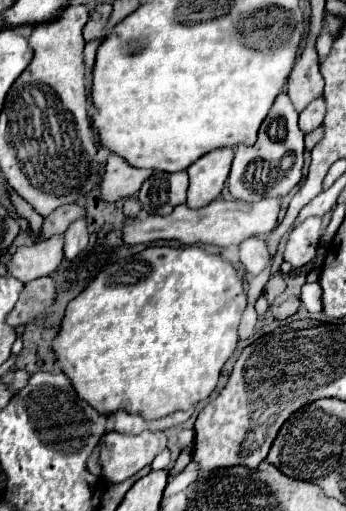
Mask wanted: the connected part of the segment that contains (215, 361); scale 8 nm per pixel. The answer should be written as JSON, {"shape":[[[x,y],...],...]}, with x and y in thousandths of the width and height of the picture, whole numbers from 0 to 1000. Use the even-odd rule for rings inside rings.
{"shape":[[[491,481],[422,485],[405,497],[387,497],[382,505],[370,505],[358,513],[335,513],[335,517],[312,521],[301,532],[289,532],[266,548],[266,556],[237,575],[225,575],[197,595],[185,626],[179,626],[179,642],[162,658],[162,701],[168,701],[168,708],[179,708],[173,716],[185,724],[185,732],[202,740],[202,748],[220,759],[220,767],[231,771],[231,779],[243,779],[260,795],[272,795],[295,810],[324,810],[341,798],[353,798],[382,810],[410,810],[416,818],[434,818],[434,822],[468,818],[509,802],[543,802],[543,798],[590,787],[618,767],[647,708],[676,693],[676,685],[688,677],[688,630],[711,603],[711,587],[717,587],[717,579],[705,568],[699,540],[642,501],[607,497],[584,485],[532,485],[532,489],[491,485]]]}

